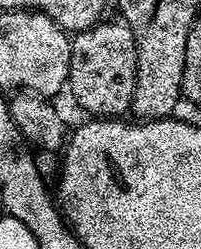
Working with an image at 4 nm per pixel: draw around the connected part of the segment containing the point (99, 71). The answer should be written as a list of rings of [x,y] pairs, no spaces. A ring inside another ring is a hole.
[[[102,21],[85,31],[78,31],[72,36],[73,56],[69,66],[68,94],[73,94],[73,99],[88,114],[93,117],[121,117],[130,110],[133,101],[133,90],[137,80],[137,46],[135,37],[131,33],[129,24],[124,21],[108,23]]]

